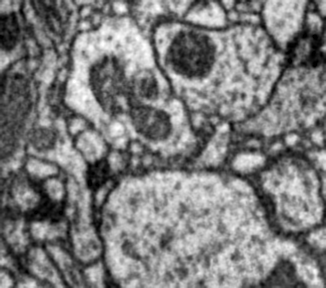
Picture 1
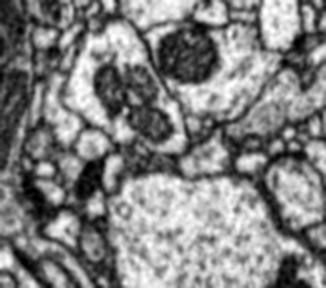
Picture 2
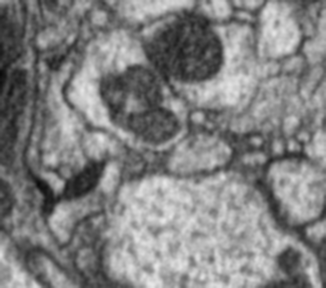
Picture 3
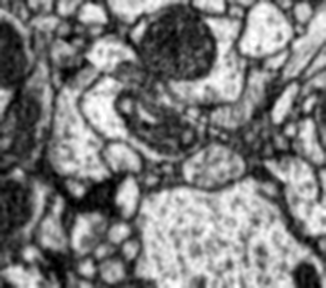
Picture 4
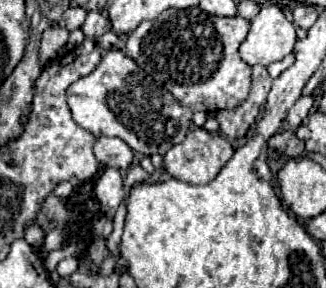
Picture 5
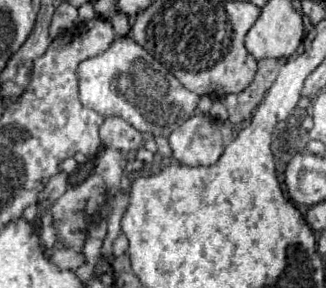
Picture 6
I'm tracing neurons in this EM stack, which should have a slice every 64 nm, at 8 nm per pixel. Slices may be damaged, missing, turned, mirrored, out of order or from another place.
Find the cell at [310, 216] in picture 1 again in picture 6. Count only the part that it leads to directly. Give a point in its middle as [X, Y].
[311, 179]

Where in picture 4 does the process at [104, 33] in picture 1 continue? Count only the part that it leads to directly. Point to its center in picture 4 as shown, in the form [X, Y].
[129, 102]

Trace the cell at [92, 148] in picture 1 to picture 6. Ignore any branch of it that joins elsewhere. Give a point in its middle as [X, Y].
[117, 134]

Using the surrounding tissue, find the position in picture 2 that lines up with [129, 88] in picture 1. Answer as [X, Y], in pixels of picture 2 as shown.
[126, 84]

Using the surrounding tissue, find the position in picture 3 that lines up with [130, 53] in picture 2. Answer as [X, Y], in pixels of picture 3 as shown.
[132, 51]

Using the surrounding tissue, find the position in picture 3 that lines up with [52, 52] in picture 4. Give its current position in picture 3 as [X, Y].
[40, 41]

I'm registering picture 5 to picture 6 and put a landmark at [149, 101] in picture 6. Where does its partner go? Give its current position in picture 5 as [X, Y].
[144, 119]

